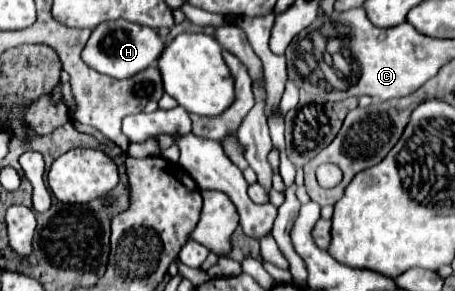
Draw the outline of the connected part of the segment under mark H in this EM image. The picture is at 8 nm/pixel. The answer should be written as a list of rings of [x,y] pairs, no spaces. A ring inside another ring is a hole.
[[[109,20],[109,22],[101,22],[91,32],[91,38],[87,40],[81,56],[87,66],[95,68],[101,74],[113,78],[131,78],[133,74],[139,74],[141,70],[155,66],[163,48],[165,48],[165,40],[157,34],[157,30],[127,20]]]

